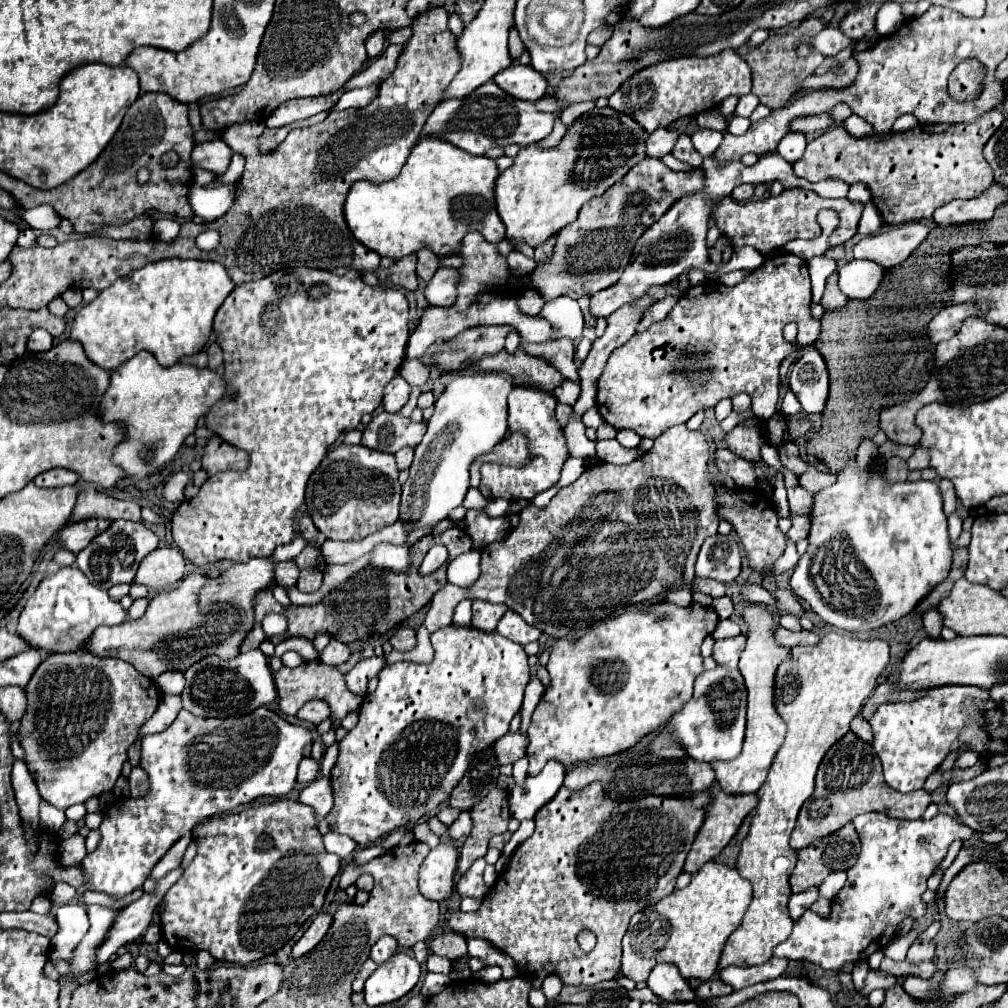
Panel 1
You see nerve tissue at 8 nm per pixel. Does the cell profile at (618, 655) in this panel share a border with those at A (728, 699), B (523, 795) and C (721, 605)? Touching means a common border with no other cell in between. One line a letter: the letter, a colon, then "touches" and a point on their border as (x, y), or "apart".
A: touches (686, 700)
B: touches (546, 763)
C: touches (714, 611)

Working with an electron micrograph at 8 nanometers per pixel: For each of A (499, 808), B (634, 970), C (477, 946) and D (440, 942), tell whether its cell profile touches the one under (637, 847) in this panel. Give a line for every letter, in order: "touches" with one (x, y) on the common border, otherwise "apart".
A: apart
B: touches (629, 923)
C: touches (497, 950)
D: touches (457, 933)

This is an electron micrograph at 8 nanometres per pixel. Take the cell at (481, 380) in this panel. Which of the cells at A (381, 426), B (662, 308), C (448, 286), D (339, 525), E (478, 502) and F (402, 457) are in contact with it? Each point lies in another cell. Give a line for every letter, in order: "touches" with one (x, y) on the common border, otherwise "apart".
A: touches (423, 435)
B: apart
C: apart
D: touches (399, 502)
E: touches (465, 495)
F: touches (413, 457)

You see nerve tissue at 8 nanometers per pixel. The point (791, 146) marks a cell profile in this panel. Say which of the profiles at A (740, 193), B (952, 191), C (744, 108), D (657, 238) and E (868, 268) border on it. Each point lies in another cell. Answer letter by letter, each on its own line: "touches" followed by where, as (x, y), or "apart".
A: apart
B: touches (802, 155)
C: apart
D: touches (784, 158)
E: apart

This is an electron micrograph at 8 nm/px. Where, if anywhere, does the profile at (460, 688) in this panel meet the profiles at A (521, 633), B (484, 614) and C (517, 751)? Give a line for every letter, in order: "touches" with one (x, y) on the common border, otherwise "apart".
A: touches (508, 638)
B: touches (481, 629)
C: touches (500, 737)

